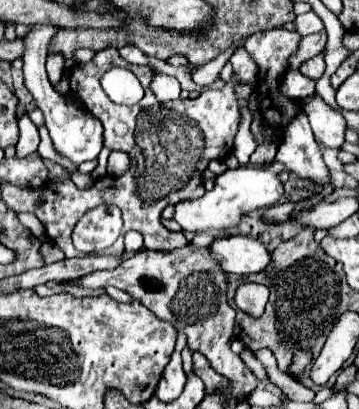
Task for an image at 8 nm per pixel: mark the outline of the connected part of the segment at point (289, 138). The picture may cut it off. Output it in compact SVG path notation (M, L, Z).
M300 112L298 118L294 118L294 122L290 122L286 126L284 140L280 142L276 158L268 164L262 164L262 166L268 168L274 162L284 164L284 168L288 172L296 174L302 180L310 180L316 186L326 188L332 184L330 170L324 164L320 146L314 140L314 134L308 124L308 116L304 112Z

